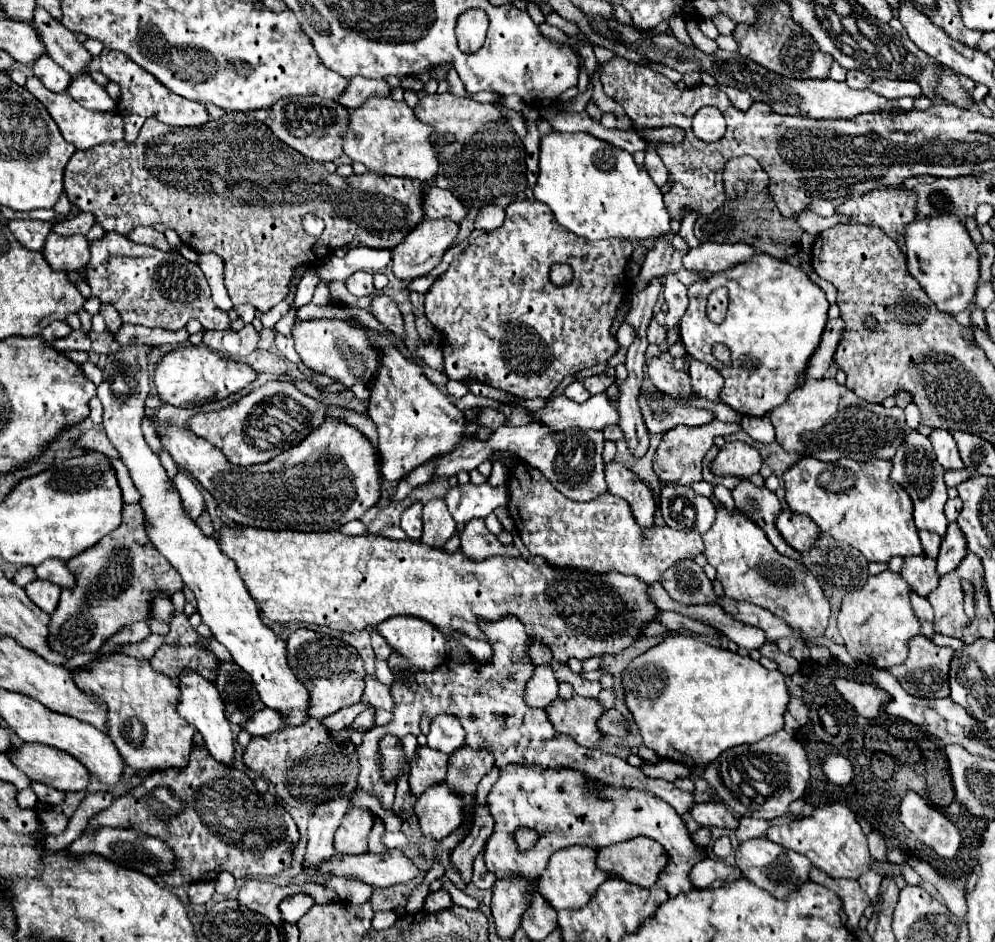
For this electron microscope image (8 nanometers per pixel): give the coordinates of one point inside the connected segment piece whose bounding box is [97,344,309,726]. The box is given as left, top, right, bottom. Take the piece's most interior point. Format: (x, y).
(225, 606)

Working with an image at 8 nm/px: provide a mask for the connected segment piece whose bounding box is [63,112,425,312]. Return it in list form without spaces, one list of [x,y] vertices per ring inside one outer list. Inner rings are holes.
[[[227,112],[225,116],[217,118],[217,120],[209,120],[203,126],[197,128],[175,128],[175,126],[165,126],[163,122],[149,118],[137,140],[131,144],[125,144],[125,140],[119,142],[105,142],[99,146],[93,146],[89,150],[77,150],[69,164],[65,166],[65,178],[63,178],[63,186],[65,186],[65,194],[69,196],[71,204],[75,204],[79,210],[83,212],[91,212],[95,216],[95,222],[103,226],[105,232],[117,232],[117,234],[129,234],[133,228],[137,226],[153,226],[153,224],[163,224],[165,228],[171,228],[179,234],[181,242],[185,246],[189,246],[191,250],[203,254],[203,252],[215,252],[217,256],[221,256],[223,264],[225,264],[225,288],[229,290],[231,302],[237,304],[253,304],[257,306],[259,312],[267,312],[273,306],[277,306],[285,294],[287,294],[287,286],[289,280],[293,278],[293,270],[299,264],[307,264],[307,266],[319,266],[319,262],[323,262],[323,258],[327,258],[327,254],[333,254],[337,248],[343,248],[345,242],[353,242],[355,246],[369,246],[369,248],[389,248],[393,250],[421,220],[423,220],[423,190],[425,184],[423,182],[411,182],[411,178],[387,178],[381,174],[371,174],[365,172],[363,176],[355,174],[353,178],[345,178],[339,174],[329,174],[325,170],[323,164],[313,162],[309,158],[305,158],[303,154],[291,150],[287,144],[283,144],[263,122],[255,120],[251,114],[243,114],[243,112]],[[311,212],[317,214],[319,218],[325,220],[325,230],[323,230],[323,238],[313,238],[309,236],[303,228],[301,228],[301,218]]]

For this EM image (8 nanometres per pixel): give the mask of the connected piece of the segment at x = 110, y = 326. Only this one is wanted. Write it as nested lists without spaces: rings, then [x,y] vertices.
[[[101,304],[101,312],[99,312],[103,318],[105,318],[105,324],[107,324],[107,330],[109,332],[115,332],[121,328],[121,318],[119,318],[119,312],[111,306],[111,304]]]

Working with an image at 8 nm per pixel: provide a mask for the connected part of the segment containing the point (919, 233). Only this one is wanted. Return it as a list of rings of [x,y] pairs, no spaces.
[[[955,214],[915,218],[905,226],[903,236],[907,270],[921,284],[933,304],[949,316],[957,316],[959,312],[967,310],[979,282],[979,252],[959,218],[955,218]]]

